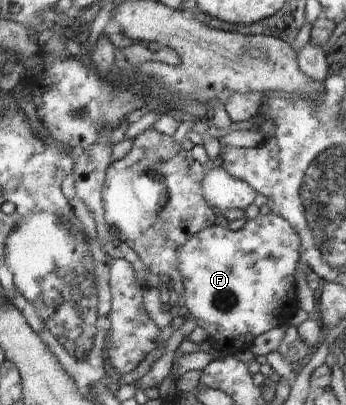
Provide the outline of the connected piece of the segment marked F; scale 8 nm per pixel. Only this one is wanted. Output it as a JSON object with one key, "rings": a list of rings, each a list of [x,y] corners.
{"rings":[[[273,213],[257,215],[246,221],[241,228],[229,230],[220,225],[211,225],[192,234],[175,252],[177,269],[183,285],[183,304],[195,321],[203,328],[209,340],[215,342],[215,334],[221,336],[225,346],[241,346],[261,333],[288,324],[297,310],[294,270],[300,260],[300,240],[291,225],[281,216]]]}

